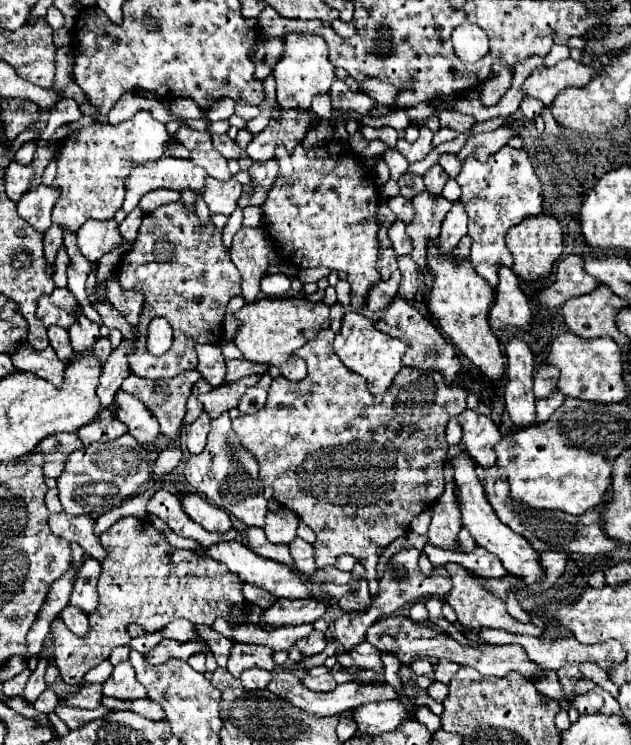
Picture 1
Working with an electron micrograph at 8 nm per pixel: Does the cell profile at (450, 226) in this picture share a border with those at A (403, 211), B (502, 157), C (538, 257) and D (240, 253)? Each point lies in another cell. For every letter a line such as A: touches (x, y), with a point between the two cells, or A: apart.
A: apart
B: touches (465, 214)
C: apart
D: apart

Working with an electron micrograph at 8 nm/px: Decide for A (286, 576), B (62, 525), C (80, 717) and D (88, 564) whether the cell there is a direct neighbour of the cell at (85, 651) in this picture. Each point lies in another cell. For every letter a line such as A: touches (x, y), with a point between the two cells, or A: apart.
A: touches (222, 563)
B: touches (103, 548)
C: apart
D: touches (97, 588)

